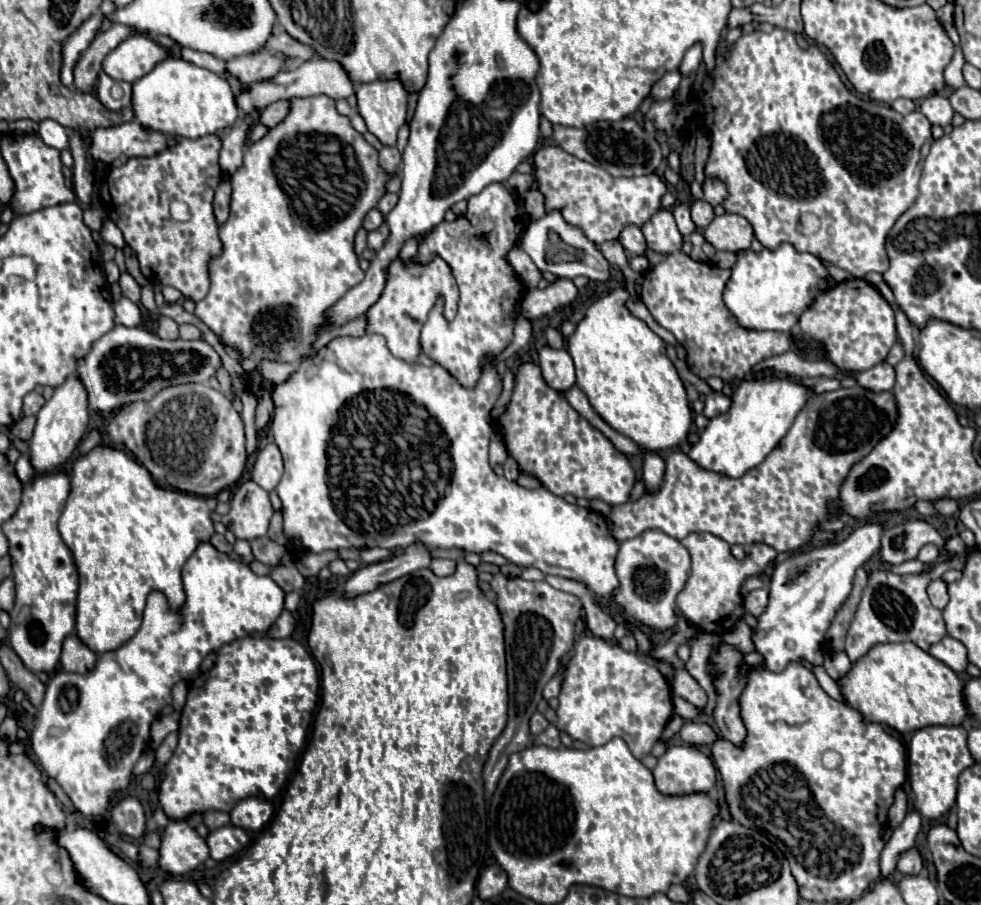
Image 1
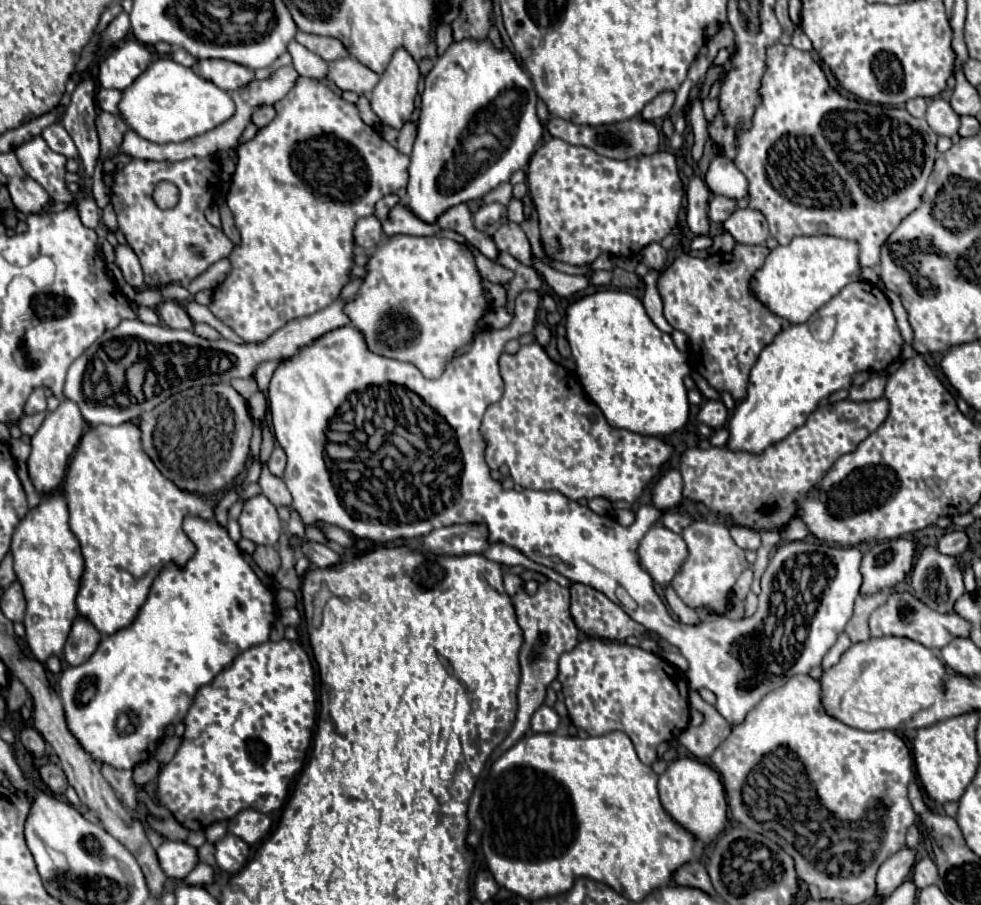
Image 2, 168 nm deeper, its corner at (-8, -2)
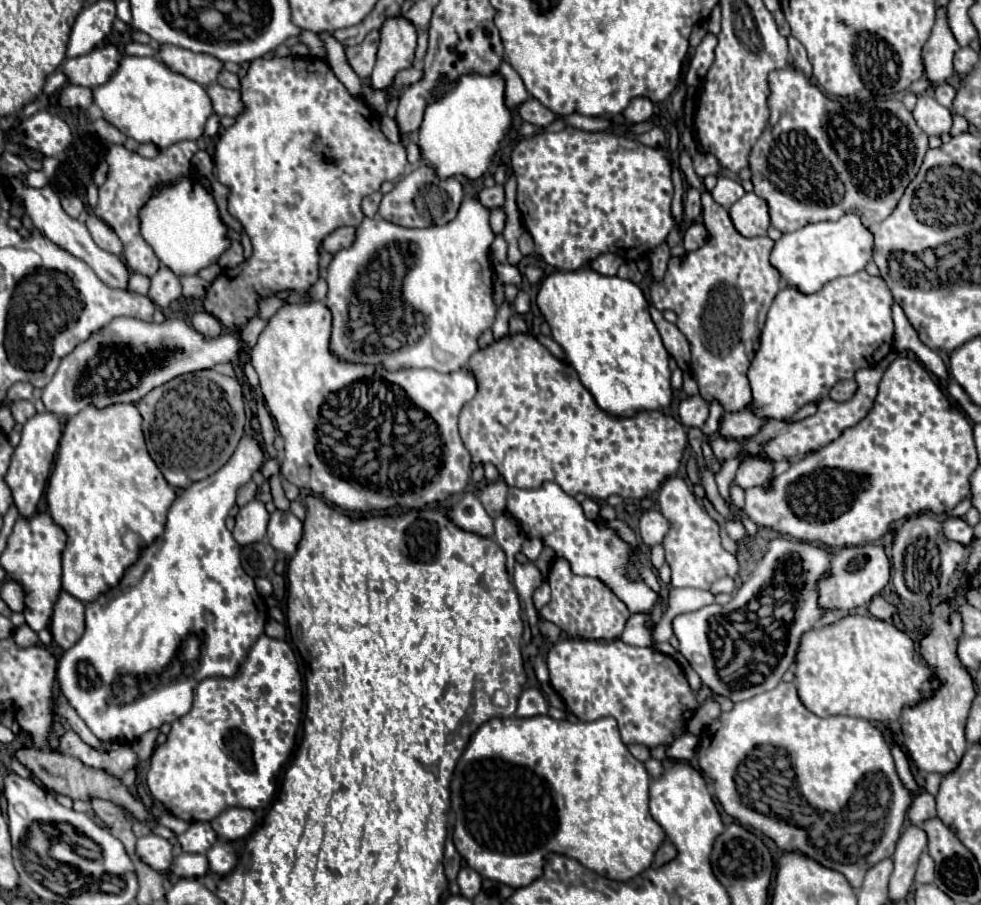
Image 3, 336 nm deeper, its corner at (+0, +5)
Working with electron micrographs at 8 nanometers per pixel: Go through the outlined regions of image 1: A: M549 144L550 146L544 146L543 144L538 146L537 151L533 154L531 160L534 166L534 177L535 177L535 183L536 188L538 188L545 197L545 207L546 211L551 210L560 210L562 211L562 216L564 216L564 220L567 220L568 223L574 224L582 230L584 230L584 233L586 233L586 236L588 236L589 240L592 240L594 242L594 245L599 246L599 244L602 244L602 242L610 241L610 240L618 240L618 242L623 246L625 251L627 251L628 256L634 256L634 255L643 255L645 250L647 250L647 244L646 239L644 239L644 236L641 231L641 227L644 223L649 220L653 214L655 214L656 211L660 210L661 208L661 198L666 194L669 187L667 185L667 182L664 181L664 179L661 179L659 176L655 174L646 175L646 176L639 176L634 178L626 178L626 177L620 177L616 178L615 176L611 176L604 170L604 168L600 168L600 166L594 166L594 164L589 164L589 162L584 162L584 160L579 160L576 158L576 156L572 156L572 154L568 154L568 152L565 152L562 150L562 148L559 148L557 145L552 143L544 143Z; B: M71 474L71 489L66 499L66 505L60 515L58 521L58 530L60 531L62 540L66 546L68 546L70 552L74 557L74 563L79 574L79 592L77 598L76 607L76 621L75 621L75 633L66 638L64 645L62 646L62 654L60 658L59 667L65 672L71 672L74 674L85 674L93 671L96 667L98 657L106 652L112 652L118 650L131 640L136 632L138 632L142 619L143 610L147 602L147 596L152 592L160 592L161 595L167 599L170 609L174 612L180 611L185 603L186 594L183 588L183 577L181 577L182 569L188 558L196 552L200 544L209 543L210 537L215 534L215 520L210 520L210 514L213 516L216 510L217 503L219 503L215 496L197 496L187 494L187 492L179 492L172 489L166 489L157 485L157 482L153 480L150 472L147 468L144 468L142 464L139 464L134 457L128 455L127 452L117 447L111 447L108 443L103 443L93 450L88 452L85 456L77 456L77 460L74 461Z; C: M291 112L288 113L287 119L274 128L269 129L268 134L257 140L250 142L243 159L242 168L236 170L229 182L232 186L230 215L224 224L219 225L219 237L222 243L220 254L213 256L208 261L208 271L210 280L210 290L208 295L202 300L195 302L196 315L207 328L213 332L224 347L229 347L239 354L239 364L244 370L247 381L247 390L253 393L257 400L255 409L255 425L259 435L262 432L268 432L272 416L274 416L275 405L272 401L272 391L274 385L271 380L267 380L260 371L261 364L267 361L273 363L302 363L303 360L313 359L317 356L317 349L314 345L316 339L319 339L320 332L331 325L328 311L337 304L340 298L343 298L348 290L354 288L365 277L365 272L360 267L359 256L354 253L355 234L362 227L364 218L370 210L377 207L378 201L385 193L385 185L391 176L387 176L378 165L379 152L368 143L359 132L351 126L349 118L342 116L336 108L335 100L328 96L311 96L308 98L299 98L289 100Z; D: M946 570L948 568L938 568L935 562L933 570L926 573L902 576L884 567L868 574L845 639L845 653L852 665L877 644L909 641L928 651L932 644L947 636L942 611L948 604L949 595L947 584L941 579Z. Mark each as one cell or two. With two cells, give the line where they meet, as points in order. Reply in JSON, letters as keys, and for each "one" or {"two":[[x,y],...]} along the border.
{"A":{"two":[[640,227],[634,223],[626,224],[619,232],[617,239]]},"B":{"two":[[75,633],[83,643],[99,656]]},"C":"one","D":{"two":[[940,579],[935,579],[926,588],[926,592],[931,605],[941,611]]}}

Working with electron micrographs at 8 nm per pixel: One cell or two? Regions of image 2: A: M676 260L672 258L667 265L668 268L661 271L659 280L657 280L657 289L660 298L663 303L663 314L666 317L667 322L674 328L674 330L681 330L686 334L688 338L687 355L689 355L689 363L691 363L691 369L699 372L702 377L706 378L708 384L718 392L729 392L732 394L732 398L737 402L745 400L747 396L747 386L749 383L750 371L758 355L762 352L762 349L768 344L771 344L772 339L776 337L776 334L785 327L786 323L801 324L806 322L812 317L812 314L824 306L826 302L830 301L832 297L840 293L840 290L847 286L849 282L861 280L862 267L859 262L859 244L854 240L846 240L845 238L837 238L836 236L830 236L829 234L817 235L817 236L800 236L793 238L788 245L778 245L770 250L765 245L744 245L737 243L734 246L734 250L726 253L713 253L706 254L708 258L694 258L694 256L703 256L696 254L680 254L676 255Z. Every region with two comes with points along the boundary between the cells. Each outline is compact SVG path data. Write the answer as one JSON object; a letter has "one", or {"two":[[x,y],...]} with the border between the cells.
{"A":{"two":[[771,250],[753,274],[750,288],[763,303],[786,322]]}}

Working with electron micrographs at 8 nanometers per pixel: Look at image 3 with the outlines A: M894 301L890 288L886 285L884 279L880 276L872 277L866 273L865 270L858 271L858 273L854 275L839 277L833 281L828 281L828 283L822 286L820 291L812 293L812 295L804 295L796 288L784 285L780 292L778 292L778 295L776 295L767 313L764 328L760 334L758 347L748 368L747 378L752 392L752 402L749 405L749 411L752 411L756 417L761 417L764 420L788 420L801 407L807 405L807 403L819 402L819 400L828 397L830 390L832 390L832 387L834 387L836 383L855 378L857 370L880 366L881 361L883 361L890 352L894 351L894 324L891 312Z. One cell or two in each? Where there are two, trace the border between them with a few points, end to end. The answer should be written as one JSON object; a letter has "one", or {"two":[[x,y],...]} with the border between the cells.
{"A":"one"}

